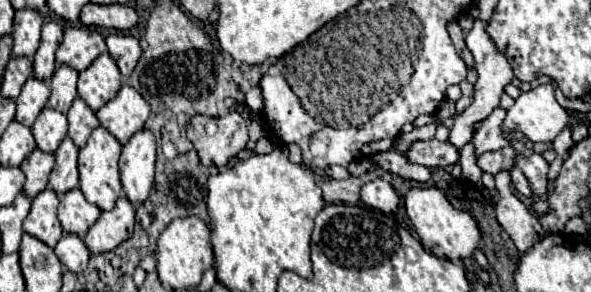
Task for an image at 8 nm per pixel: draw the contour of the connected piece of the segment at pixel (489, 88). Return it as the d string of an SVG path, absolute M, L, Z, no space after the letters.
M475 21L473 29L467 33L465 37L467 41L467 49L473 53L475 57L475 69L479 73L477 77L477 83L475 83L475 99L473 103L461 113L461 115L455 115L455 125L451 127L451 135L449 135L449 143L453 143L455 147L463 147L467 141L471 141L473 137L473 125L477 121L483 121L491 115L491 109L495 109L499 105L499 97L503 95L503 89L507 83L511 83L513 79L513 71L511 71L511 65L507 61L507 55L503 51L497 49L495 41L489 37L489 33L485 31L485 25L481 21Z

